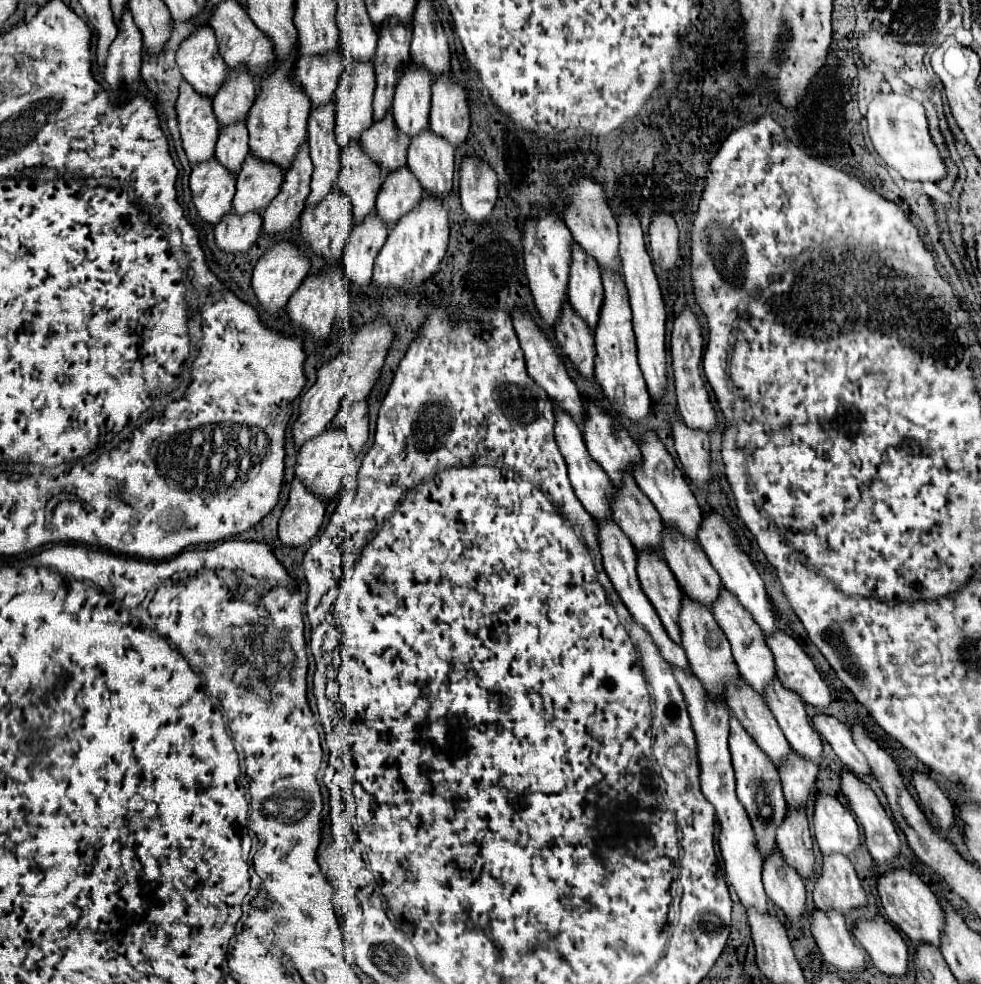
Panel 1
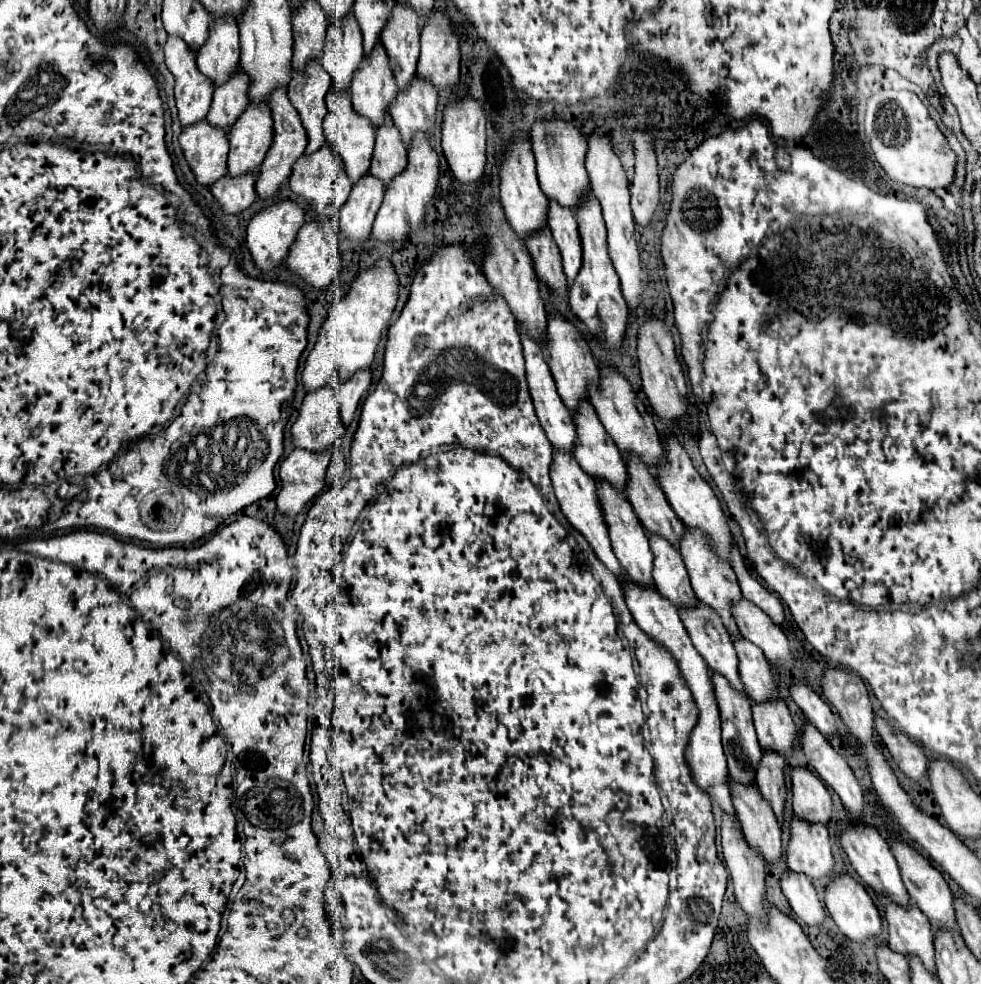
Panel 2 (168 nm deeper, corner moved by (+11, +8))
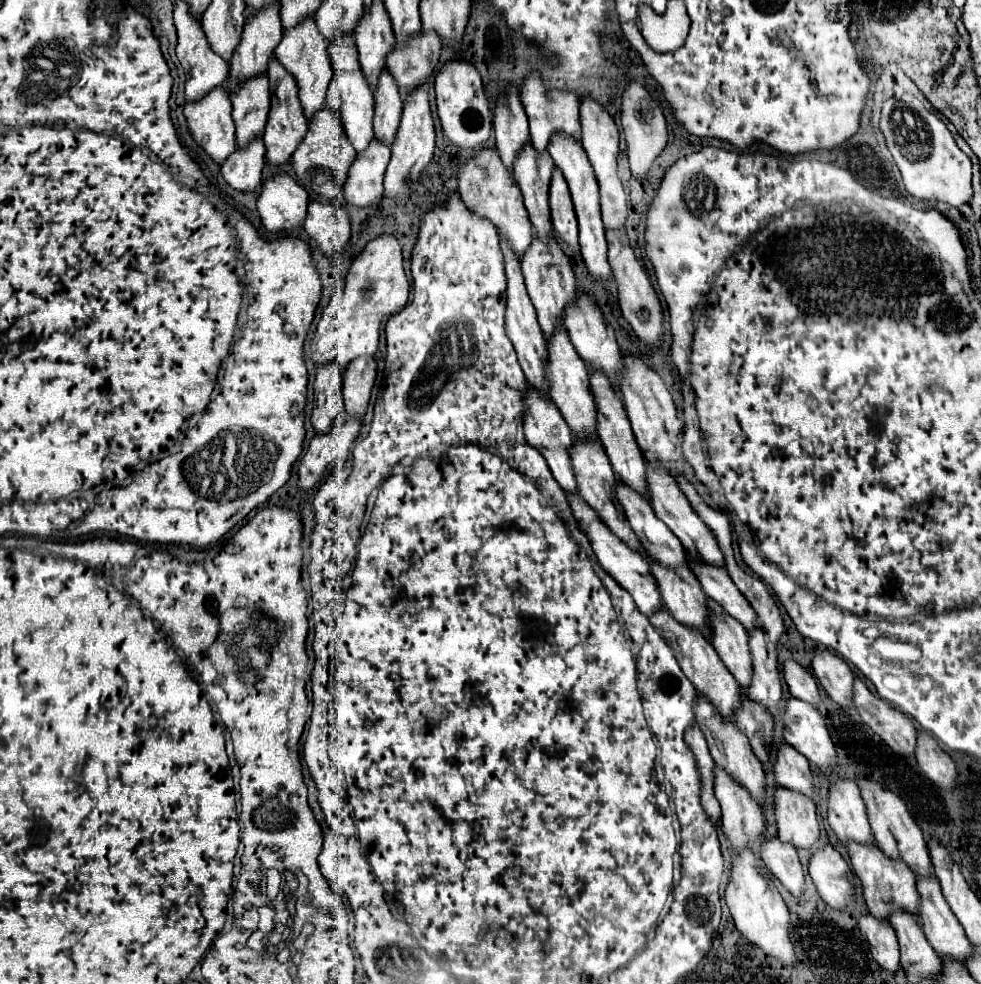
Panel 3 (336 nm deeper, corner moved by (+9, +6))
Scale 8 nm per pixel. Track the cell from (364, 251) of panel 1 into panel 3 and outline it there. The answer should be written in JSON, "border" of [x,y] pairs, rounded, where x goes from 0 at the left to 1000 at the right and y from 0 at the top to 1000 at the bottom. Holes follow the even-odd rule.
{"border":[[[383,140],[371,154],[363,157],[355,175],[355,183],[351,185],[351,201],[355,207],[377,209],[379,205],[385,205],[389,201],[389,185],[396,163],[398,150]]]}

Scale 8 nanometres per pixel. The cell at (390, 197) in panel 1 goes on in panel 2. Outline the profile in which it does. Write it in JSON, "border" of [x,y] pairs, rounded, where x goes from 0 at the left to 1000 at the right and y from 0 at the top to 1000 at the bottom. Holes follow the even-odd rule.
{"border":[[[393,124],[389,132],[383,132],[383,150],[379,159],[377,179],[385,181],[391,189],[396,189],[402,179],[412,175],[414,167],[414,148],[410,148],[410,142],[406,140],[406,132],[402,132],[402,126]]]}

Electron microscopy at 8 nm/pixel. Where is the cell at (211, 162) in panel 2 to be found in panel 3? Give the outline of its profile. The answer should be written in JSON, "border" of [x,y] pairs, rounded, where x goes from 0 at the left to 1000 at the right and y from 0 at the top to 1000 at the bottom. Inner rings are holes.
{"border":[[[228,87],[216,89],[208,100],[190,104],[188,106],[188,118],[192,122],[194,134],[198,142],[214,157],[216,163],[226,167],[230,159],[234,159],[236,152],[241,152],[241,136],[239,136],[239,122],[236,122],[236,106],[234,98],[228,93]]]}

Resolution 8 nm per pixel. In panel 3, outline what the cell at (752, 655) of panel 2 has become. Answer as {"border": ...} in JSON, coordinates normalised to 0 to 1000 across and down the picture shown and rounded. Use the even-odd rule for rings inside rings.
{"border":[[[722,608],[722,624],[726,638],[726,657],[732,663],[734,671],[760,701],[767,693],[767,669],[762,661],[762,642],[760,638],[746,628],[740,620],[734,618],[726,608]]]}

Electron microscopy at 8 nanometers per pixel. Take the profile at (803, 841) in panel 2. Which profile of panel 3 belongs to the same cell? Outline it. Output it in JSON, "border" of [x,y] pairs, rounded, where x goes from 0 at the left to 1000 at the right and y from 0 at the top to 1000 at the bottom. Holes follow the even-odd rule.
{"border":[[[797,799],[789,803],[787,815],[793,852],[811,862],[826,862],[836,850],[830,815],[820,807]]]}

